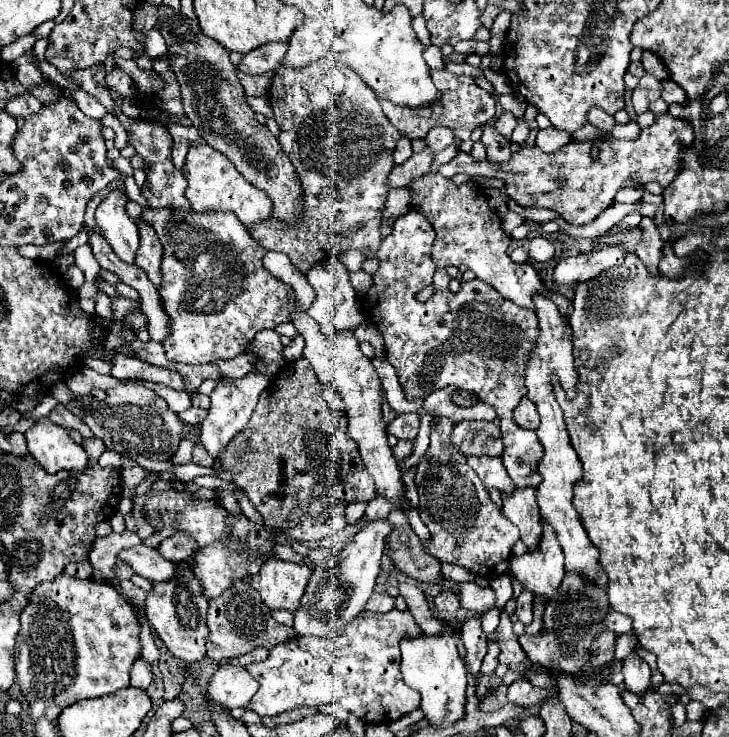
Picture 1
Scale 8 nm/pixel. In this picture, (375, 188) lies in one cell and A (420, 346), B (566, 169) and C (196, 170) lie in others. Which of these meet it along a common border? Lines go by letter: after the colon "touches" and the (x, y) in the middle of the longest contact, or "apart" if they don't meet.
A: touches (379, 246)
B: apart
C: touches (260, 221)

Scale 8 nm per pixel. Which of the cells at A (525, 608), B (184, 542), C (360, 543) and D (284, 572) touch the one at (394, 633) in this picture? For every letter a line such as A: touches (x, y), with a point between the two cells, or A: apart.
A: apart
B: apart
C: touches (331, 637)
D: apart

